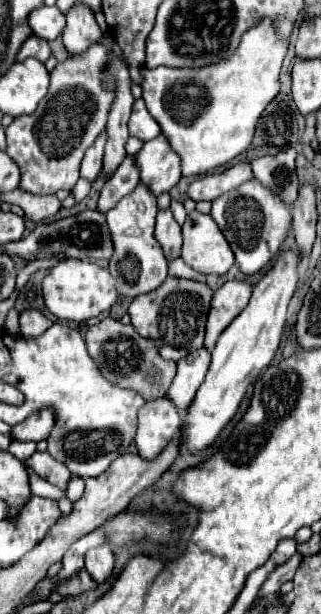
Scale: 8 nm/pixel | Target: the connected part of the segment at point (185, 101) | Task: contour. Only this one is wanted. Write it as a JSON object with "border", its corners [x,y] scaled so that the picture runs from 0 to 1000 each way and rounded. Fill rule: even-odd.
{"border":[[[819,28],[813,34],[801,34],[801,41],[788,41],[776,50],[757,54],[738,83],[720,93],[688,96],[688,103],[664,103],[620,112],[595,112],[595,109],[445,112],[439,109],[445,161],[458,168],[464,184],[502,204],[508,220],[526,226],[539,243],[564,252],[570,259],[564,275],[576,288],[595,288],[607,282],[645,282],[682,269],[701,269],[782,236],[794,204],[813,184],[869,155],[869,119],[894,83],[900,83],[900,64],[875,64],[857,54],[857,34]]]}

